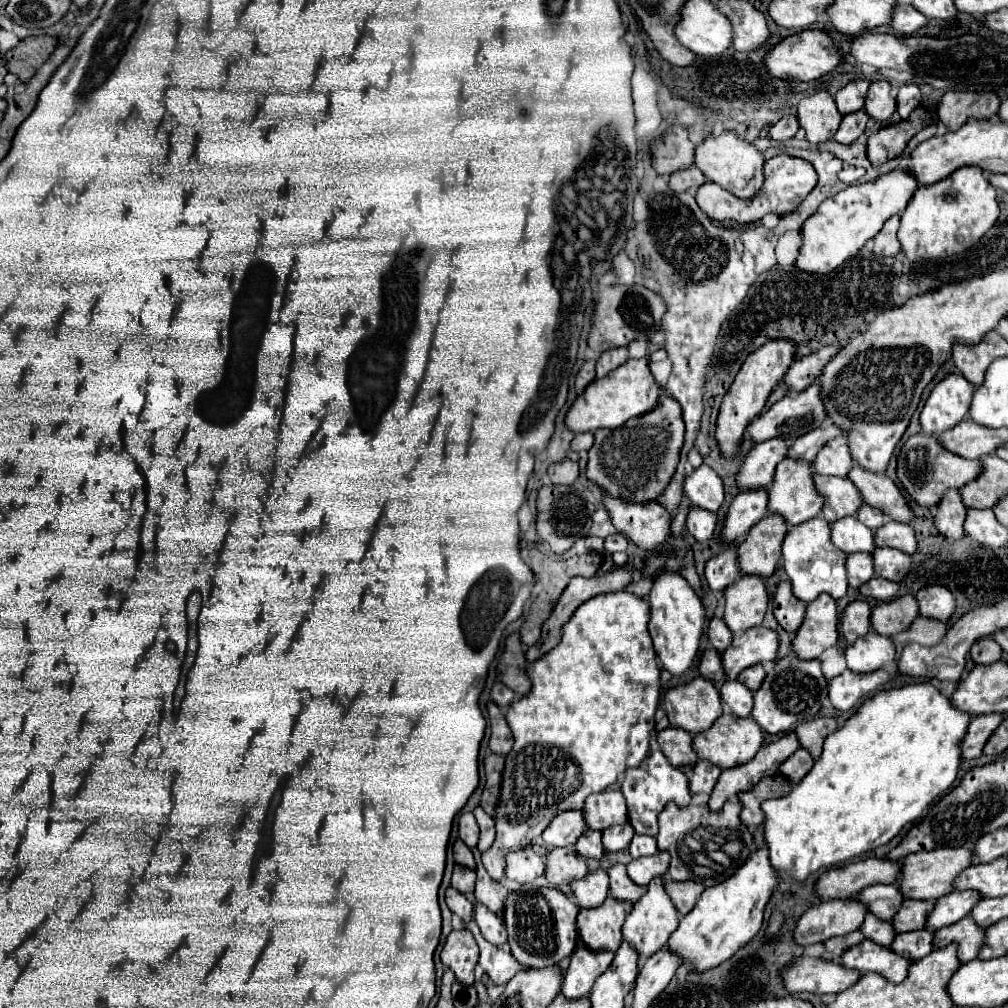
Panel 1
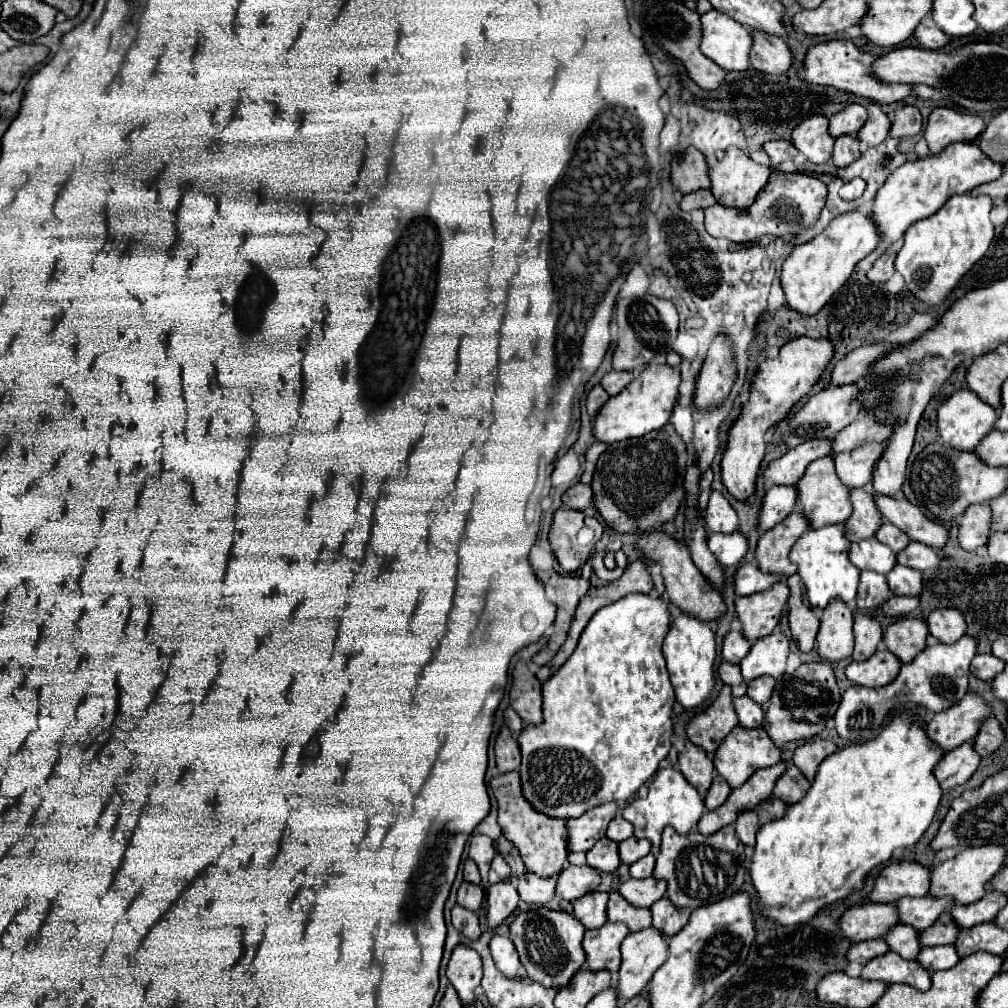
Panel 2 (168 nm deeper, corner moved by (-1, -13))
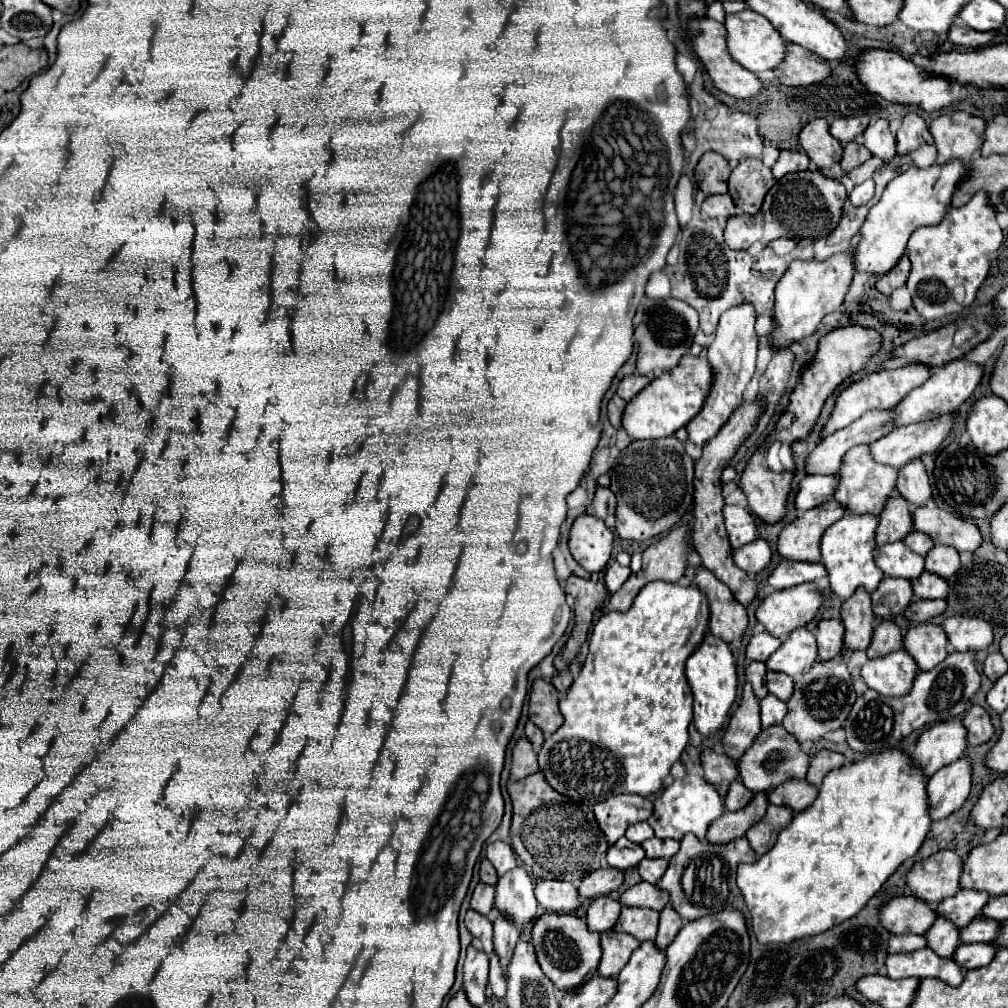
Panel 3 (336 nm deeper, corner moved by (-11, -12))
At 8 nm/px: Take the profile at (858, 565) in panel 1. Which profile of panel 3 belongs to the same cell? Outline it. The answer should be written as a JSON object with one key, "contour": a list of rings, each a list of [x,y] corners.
{"contour":[[[884,577],[878,589],[872,593],[872,609],[878,617],[900,615],[912,599],[914,599],[914,593],[912,593],[910,581]]]}

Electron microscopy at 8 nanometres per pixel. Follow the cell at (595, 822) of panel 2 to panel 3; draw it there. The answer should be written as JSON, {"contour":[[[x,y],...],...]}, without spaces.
{"contour":[[[636,795],[608,797],[594,805],[596,823],[610,845],[624,835],[628,825],[646,821],[650,815],[652,815],[652,803],[646,797]]]}

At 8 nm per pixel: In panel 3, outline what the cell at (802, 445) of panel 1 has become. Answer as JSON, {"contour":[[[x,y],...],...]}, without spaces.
{"contour":[[[950,361],[942,367],[938,367],[932,377],[916,387],[910,395],[906,395],[894,409],[894,419],[892,423],[896,427],[904,427],[904,425],[910,425],[910,423],[920,423],[920,421],[928,421],[928,419],[936,419],[936,417],[942,417],[944,413],[952,413],[956,411],[976,389],[976,385],[980,383],[980,377],[982,377],[982,367],[980,365],[972,365],[968,361]]]}

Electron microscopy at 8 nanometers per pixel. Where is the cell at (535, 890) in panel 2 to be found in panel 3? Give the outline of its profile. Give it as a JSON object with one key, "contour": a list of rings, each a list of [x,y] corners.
{"contour":[[[540,879],[540,881],[536,881],[534,893],[536,893],[540,907],[546,911],[552,911],[552,913],[570,913],[580,905],[578,891],[568,881]]]}

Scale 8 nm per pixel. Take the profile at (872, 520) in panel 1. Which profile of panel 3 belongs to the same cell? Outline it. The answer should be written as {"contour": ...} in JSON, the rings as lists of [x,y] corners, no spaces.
{"contour":[[[910,531],[910,533],[904,537],[904,545],[906,545],[908,549],[912,549],[914,553],[918,553],[918,555],[924,557],[924,555],[932,549],[932,539],[930,539],[928,535],[920,533],[920,531]]]}

